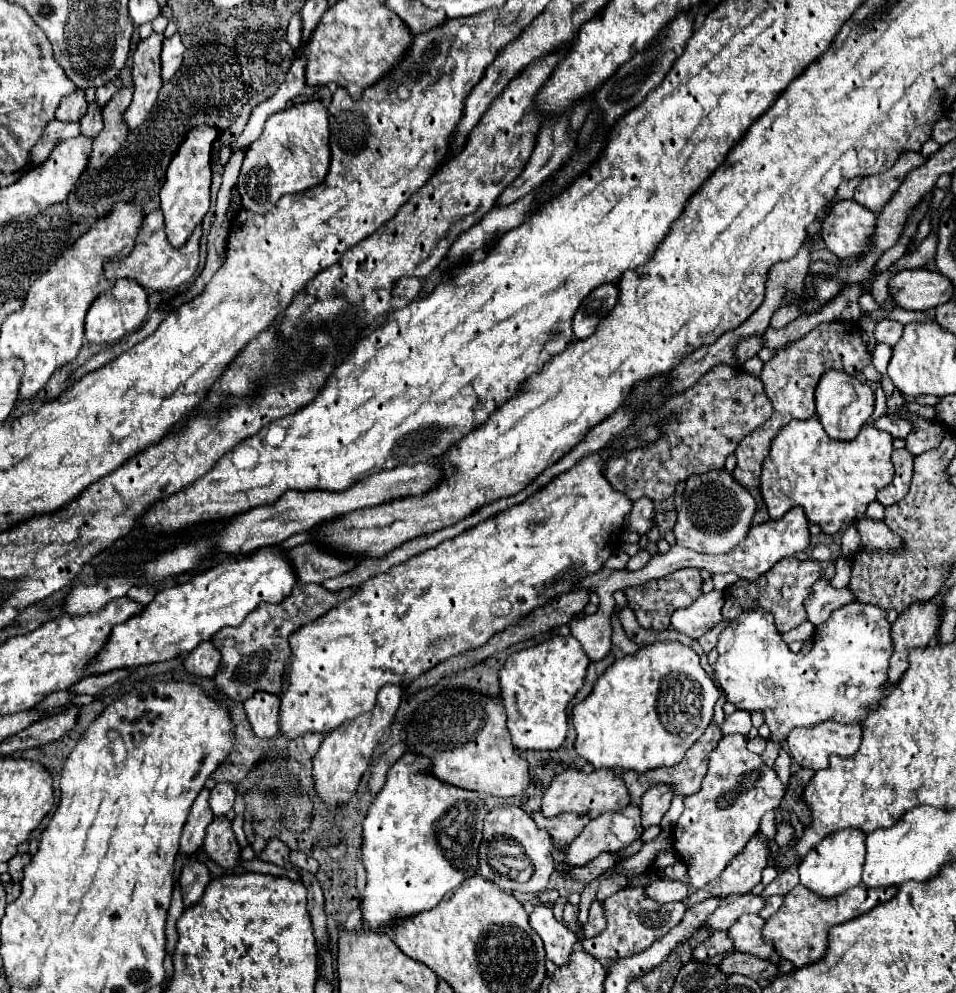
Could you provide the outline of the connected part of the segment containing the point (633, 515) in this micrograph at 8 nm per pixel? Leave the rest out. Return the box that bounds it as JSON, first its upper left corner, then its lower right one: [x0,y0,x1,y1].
[625,497,653,535]

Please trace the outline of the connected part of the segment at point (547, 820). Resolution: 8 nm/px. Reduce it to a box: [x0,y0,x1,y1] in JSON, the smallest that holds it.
[533,811,589,861]

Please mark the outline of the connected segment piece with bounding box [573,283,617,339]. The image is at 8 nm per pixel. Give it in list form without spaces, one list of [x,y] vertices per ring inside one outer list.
[[[605,283],[595,287],[589,297],[585,297],[573,315],[573,333],[577,339],[585,339],[593,335],[597,329],[597,321],[601,321],[609,309],[617,303],[617,287],[613,283]]]

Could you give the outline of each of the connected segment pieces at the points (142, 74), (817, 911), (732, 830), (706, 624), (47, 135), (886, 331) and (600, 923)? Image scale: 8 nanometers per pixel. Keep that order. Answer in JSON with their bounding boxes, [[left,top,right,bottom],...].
[[125,33,163,129],[763,883,897,969],[673,733,785,889],[671,591,723,639],[31,119,81,163],[875,319,903,347],[583,899,605,937]]

